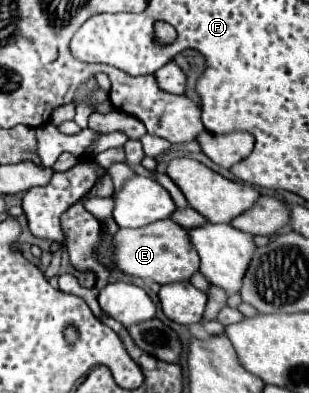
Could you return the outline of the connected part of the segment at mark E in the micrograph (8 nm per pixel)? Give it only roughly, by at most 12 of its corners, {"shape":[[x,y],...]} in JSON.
{"shape":[[172,219],[118,229],[112,263],[160,285],[188,281],[198,253]]}

